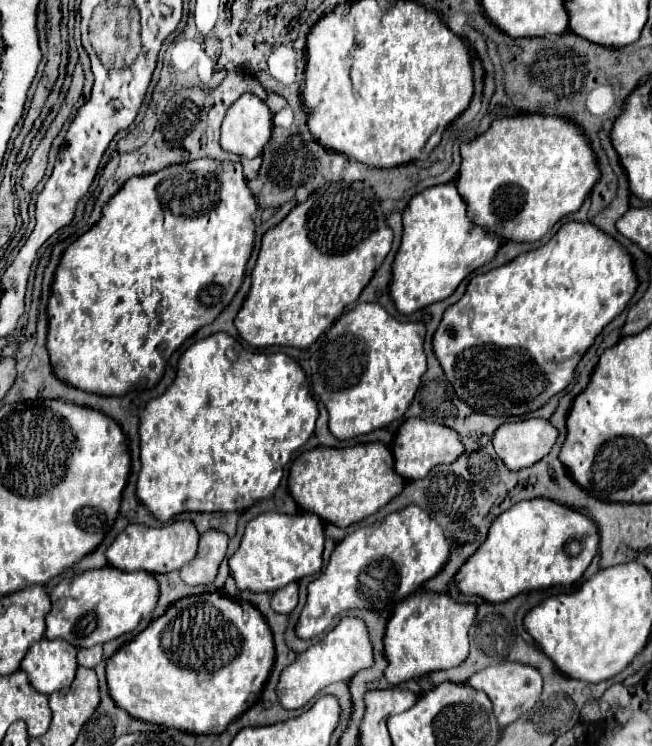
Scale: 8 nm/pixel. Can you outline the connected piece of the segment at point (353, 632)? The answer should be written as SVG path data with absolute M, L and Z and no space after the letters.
M342 617L324 637L320 643L308 647L304 653L296 657L294 663L290 663L276 685L278 701L284 709L300 709L304 707L318 691L322 691L326 685L336 681L350 681L354 673L370 667L374 663L372 657L372 643L368 637L368 629L362 619L358 617Z

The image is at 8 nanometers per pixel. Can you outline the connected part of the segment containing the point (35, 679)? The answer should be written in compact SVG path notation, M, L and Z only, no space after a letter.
M40 639L34 643L20 663L20 669L28 673L28 681L36 691L52 695L72 685L78 663L76 647L64 639Z

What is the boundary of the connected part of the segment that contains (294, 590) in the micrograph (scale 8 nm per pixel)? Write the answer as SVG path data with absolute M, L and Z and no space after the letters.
M290 583L272 593L272 609L276 613L288 615L288 613L292 613L296 603L298 603L298 585L296 583Z

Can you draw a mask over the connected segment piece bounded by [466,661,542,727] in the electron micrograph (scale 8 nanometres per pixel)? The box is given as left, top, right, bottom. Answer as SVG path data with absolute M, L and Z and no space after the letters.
M504 661L504 663L498 663L498 665L490 665L490 667L478 671L476 675L472 675L466 681L466 685L472 687L472 689L484 691L488 695L488 699L492 701L494 715L496 715L496 721L498 721L500 727L510 725L522 713L532 709L536 705L536 701L540 699L540 693L542 693L542 677L540 677L538 669L534 669L530 665L514 663L514 661Z

